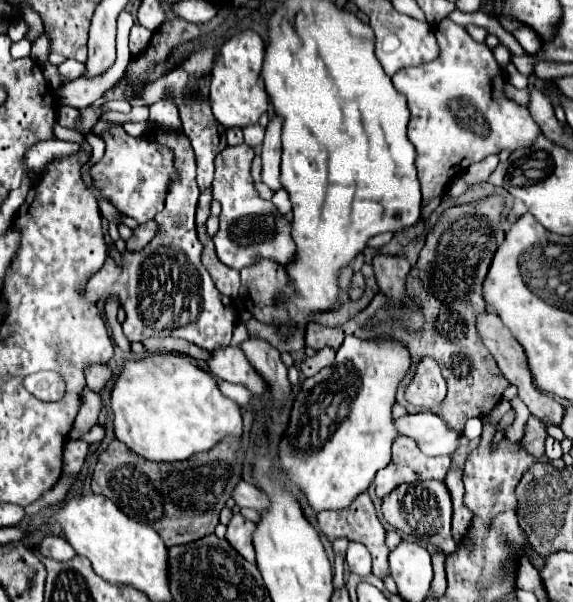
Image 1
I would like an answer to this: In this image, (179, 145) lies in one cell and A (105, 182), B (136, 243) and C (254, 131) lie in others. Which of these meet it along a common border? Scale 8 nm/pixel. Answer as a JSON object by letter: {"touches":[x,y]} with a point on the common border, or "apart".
{"A":{"touches":[173,171]},"B":{"touches":[149,240]},"C":"apart"}

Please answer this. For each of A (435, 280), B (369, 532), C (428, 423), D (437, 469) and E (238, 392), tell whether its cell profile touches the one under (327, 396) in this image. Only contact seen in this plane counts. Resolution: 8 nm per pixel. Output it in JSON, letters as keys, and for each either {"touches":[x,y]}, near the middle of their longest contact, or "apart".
{"A":{"touches":[407,349]},"B":{"touches":[341,508]},"C":{"touches":[395,427]},"D":{"touches":[390,459]},"E":"apart"}

